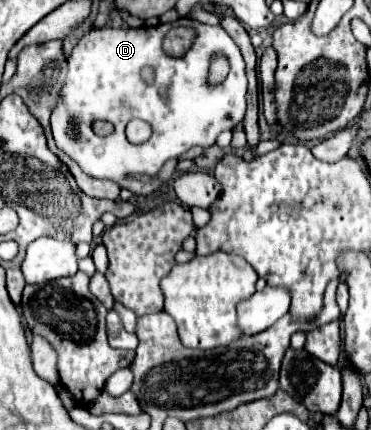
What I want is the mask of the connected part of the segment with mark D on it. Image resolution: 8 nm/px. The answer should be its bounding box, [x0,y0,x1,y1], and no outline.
[51,19,245,195]

